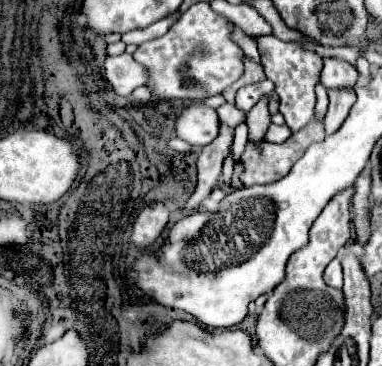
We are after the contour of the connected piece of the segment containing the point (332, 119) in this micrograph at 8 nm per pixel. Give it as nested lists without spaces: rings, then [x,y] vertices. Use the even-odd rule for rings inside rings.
[[[353,89],[329,91],[329,109],[327,109],[327,115],[325,115],[325,131],[327,133],[333,133],[343,125],[353,103],[355,103],[355,91]]]

